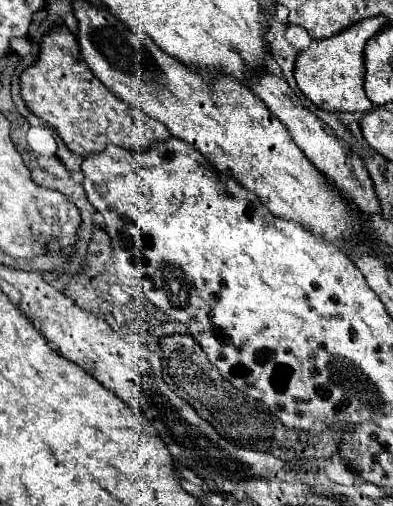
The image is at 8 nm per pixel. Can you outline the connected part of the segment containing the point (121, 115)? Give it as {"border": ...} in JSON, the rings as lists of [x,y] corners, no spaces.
{"border":[[[60,25],[50,31],[40,47],[38,61],[28,67],[20,77],[22,99],[26,107],[42,121],[60,131],[66,147],[76,155],[92,155],[106,149],[106,145],[114,143],[118,147],[144,153],[154,143],[168,141],[172,135],[160,123],[148,117],[128,103],[118,101],[90,71],[84,63],[78,39],[68,31],[68,27]]]}

